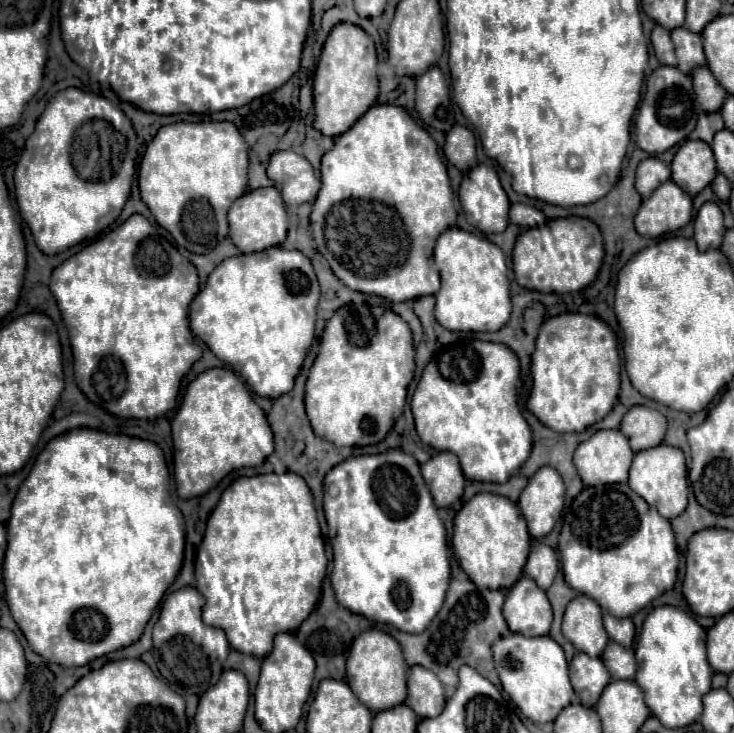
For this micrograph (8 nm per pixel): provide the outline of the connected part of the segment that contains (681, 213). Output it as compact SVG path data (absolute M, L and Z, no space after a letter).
M672 180L660 184L636 212L634 226L642 236L658 238L688 224L692 216L692 198Z

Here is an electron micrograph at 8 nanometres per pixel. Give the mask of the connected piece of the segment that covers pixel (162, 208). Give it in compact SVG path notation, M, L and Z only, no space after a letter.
M176 122L162 126L146 146L138 168L138 188L154 220L166 228L178 246L194 254L206 254L228 234L228 208L246 192L248 146L232 122Z

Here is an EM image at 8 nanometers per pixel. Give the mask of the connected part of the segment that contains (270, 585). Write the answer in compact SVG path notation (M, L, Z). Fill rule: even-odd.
M258 474L234 480L212 510L203 540L197 548L196 588L206 601L202 620L208 626L222 628L234 650L256 658L268 656L274 636L278 632L296 632L317 607L328 564L325 547L326 541L312 504L312 492L298 474Z

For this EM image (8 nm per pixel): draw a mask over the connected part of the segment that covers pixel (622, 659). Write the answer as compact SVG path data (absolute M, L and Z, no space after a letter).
M608 642L600 658L606 664L612 680L634 680L636 660L632 648L622 648L616 642Z

